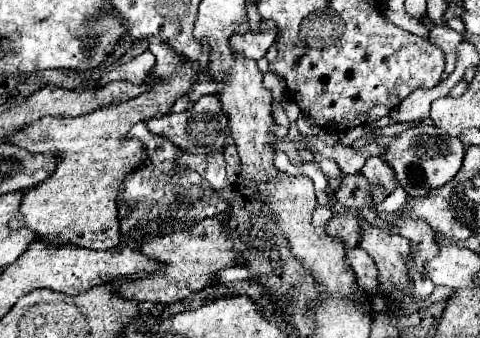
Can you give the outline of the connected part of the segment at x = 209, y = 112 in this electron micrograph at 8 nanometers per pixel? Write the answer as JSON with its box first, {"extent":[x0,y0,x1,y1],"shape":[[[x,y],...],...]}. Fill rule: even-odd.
{"extent":[146,96,228,154],"shape":[[[202,96],[194,102],[192,110],[184,110],[180,114],[166,114],[162,118],[152,118],[146,122],[146,128],[152,134],[164,136],[176,146],[192,152],[192,154],[210,154],[214,150],[224,148],[226,144],[226,132],[228,132],[228,120],[218,104],[216,96]]]}

